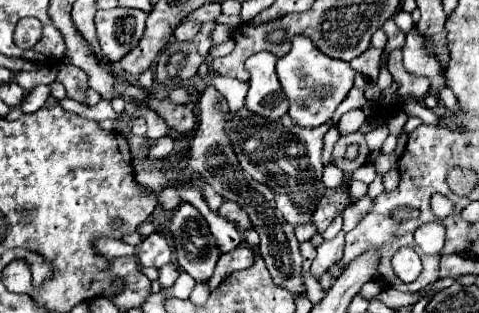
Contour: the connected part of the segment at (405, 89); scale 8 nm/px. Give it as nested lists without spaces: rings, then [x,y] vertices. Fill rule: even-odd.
[[[401,48],[391,52],[391,56],[389,56],[389,72],[391,72],[393,80],[399,84],[399,96],[413,96],[417,100],[423,100],[425,94],[429,92],[429,78],[409,74],[403,68]]]

